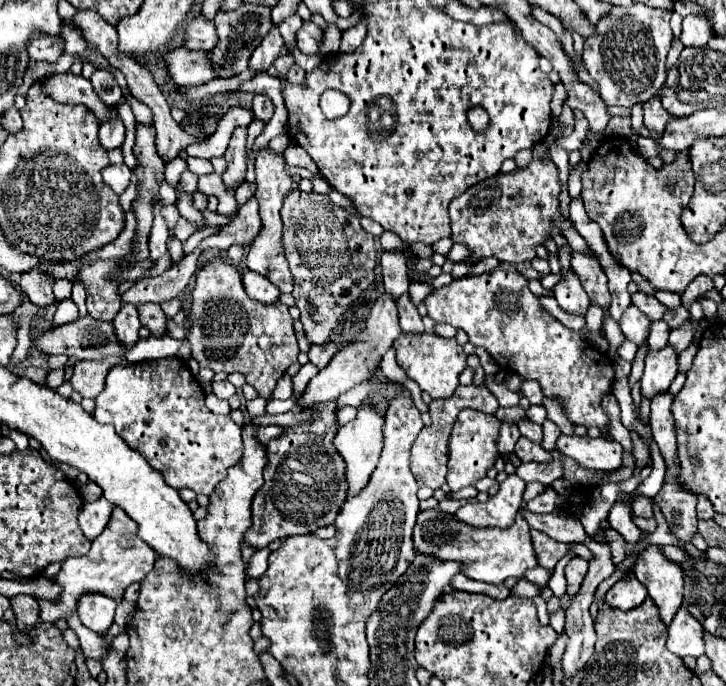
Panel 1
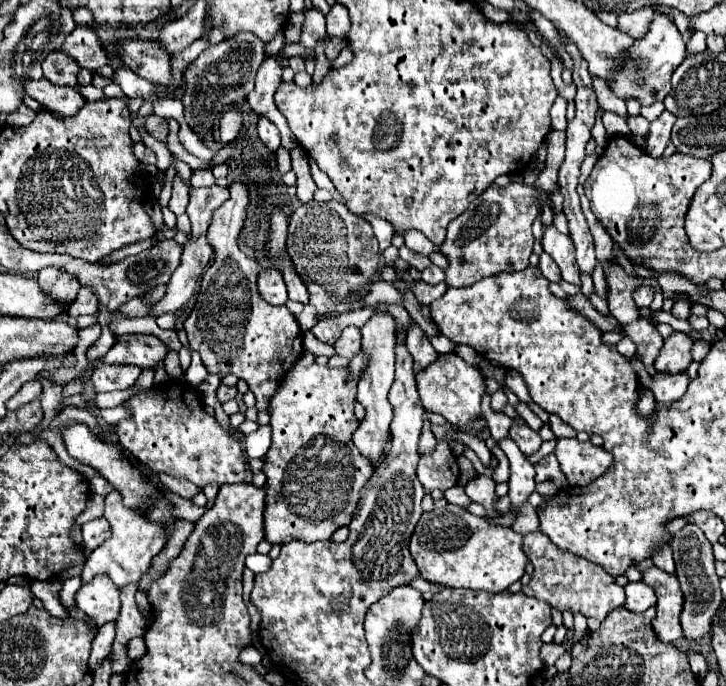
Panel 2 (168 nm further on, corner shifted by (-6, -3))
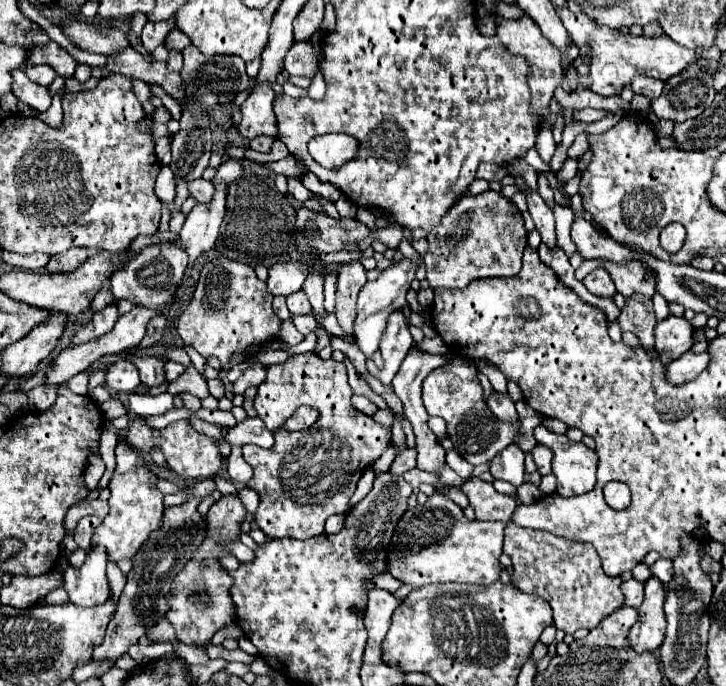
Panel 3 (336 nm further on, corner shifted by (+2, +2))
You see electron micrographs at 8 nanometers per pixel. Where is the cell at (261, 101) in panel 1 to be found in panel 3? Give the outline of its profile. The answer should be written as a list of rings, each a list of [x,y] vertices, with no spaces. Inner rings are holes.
[[[261,136],[261,138],[255,138],[251,144],[249,144],[249,148],[251,150],[255,150],[255,152],[269,152],[271,150],[271,146],[273,146],[273,138],[269,138],[269,136]]]

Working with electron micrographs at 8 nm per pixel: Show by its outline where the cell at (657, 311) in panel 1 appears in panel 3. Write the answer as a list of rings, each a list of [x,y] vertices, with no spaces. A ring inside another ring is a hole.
[[[601,258],[599,260],[585,260],[575,270],[575,278],[583,280],[595,268],[605,268],[617,286],[617,292],[623,296],[631,296],[635,292],[645,294],[645,296],[655,294],[655,274],[653,274],[653,270],[649,270],[649,266],[645,266],[639,260],[631,260],[629,264],[615,264],[615,262],[601,260]]]

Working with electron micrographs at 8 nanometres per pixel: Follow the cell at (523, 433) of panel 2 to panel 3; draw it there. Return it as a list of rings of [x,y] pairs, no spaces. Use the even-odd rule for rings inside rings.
[[[491,392],[491,396],[487,398],[487,406],[493,410],[493,414],[495,414],[499,420],[503,420],[503,422],[517,422],[515,402],[509,398],[509,394]]]

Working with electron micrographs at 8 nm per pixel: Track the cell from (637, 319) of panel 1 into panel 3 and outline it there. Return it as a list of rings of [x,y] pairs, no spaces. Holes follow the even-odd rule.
[[[603,268],[593,270],[593,272],[587,274],[581,282],[583,282],[583,286],[585,286],[589,292],[593,292],[595,296],[601,296],[601,298],[611,298],[611,296],[617,292],[615,286],[613,286],[613,280],[611,280],[611,276],[609,276],[609,272],[603,270]]]

